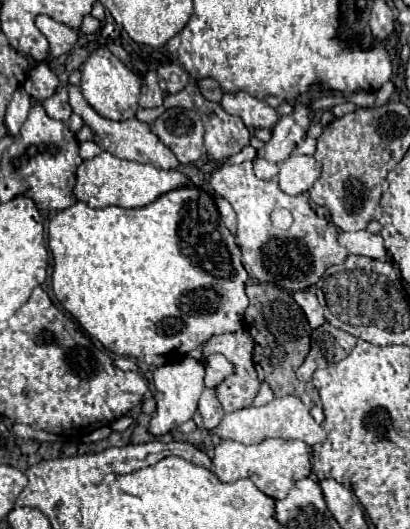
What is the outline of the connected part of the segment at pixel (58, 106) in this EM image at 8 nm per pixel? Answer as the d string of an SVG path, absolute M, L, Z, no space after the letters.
M60 87L58 93L54 93L54 97L48 97L46 101L42 101L42 107L44 107L48 117L60 119L60 121L66 123L72 115L72 107L68 103L68 89Z

